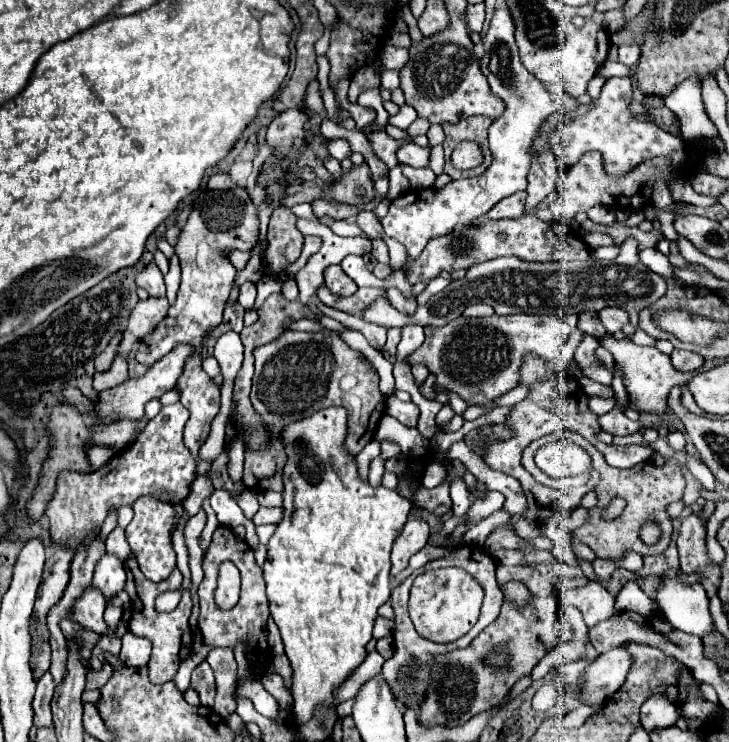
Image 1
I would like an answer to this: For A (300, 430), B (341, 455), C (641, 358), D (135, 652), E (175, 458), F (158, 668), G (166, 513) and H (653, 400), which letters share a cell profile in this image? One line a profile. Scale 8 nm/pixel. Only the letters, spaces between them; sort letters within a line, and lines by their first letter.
A B
C H
D
E
F
G

